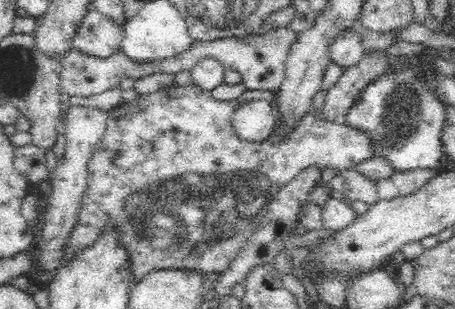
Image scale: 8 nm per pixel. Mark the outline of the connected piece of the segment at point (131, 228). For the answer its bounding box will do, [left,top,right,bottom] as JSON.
[66,82,377,282]

